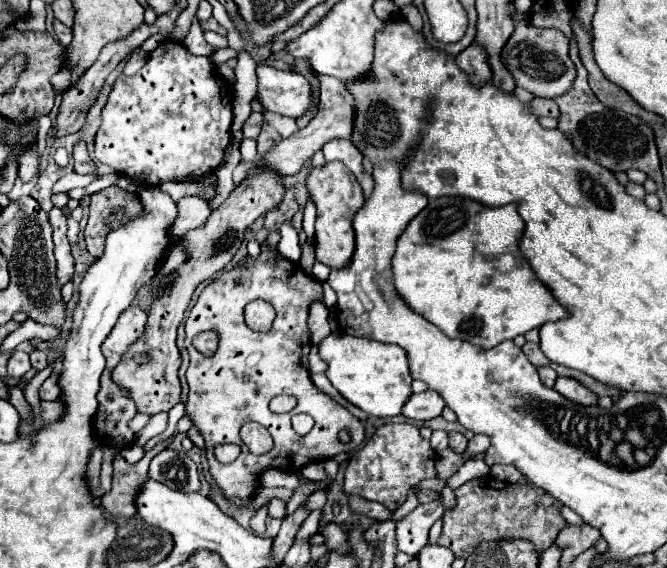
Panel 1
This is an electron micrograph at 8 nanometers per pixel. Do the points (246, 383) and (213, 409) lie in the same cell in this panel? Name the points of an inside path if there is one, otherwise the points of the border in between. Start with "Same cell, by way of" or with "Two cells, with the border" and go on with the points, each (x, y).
Same cell, by way of (232, 401)

